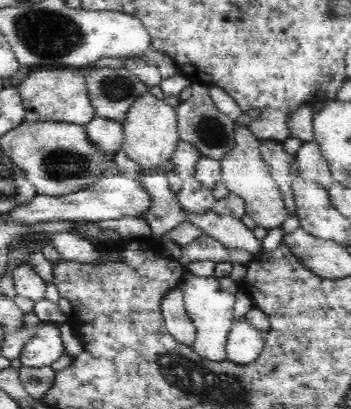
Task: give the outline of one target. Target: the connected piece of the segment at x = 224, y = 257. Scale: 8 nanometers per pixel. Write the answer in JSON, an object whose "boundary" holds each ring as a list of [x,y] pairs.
{"boundary":[[[205,234],[193,241],[189,249],[186,250],[178,258],[178,261],[184,266],[199,260],[210,260],[216,263],[230,261],[246,265],[252,255],[248,250],[229,250],[224,244]]]}

